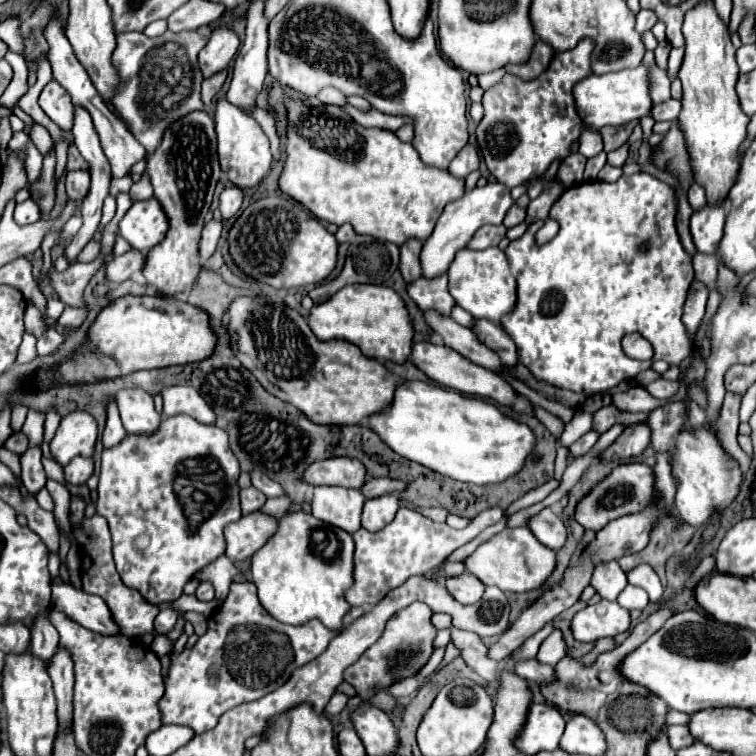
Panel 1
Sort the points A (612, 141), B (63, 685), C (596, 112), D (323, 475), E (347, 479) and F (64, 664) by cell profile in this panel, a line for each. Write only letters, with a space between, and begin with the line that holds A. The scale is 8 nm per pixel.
A
B F
C
D E

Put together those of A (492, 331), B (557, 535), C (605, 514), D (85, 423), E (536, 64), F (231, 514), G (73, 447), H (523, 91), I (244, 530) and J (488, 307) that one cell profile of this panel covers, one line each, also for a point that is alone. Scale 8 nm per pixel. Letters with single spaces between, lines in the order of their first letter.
A
B
C
D G
E
F
H
I
J

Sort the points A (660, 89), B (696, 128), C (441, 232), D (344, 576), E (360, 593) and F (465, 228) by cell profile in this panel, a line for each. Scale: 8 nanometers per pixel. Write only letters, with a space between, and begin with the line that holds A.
A
B
C F
D
E

